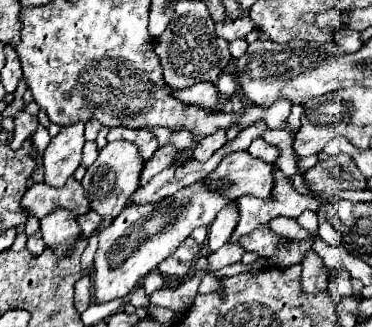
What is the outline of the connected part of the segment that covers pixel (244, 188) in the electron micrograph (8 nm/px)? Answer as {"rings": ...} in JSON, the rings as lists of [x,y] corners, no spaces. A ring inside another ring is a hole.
{"rings":[[[232,152],[208,174],[208,184],[222,188],[230,200],[238,200],[242,194],[272,198],[274,172],[276,164],[254,158],[250,152]]]}

